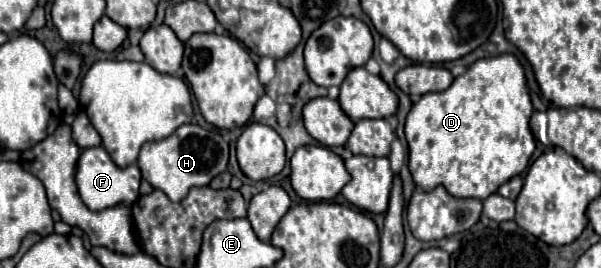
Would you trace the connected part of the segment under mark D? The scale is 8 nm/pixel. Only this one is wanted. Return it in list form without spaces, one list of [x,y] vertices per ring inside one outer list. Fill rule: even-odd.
[[[512,54],[476,60],[472,66],[468,66],[464,76],[454,78],[448,90],[424,94],[408,112],[404,126],[410,148],[408,168],[416,186],[426,192],[436,186],[444,186],[456,198],[488,198],[500,188],[500,184],[528,168],[530,156],[536,148],[536,140],[528,128],[532,110],[524,68]]]

